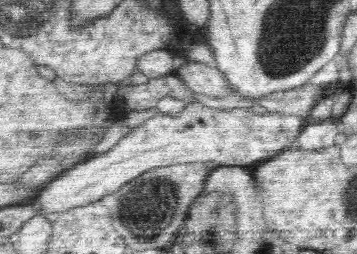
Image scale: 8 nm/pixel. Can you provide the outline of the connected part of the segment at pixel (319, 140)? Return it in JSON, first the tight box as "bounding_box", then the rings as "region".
{"bounding_box":[294,118,339,150],"region":[[[330,118],[319,122],[307,121],[302,132],[295,138],[294,148],[320,150],[332,146],[339,132],[336,120]]]}

